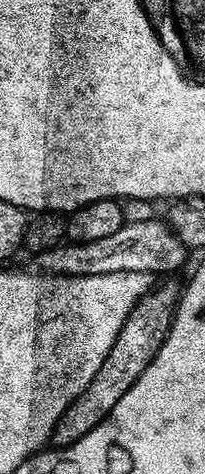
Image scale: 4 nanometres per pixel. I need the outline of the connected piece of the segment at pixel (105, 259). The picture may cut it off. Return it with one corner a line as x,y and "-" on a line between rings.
160,217
137,218
126,221
119,232
102,236
100,240
58,244
36,255
36,269
41,274
67,274
69,276
103,276
111,272
143,272
154,276
169,276
185,262
187,247
173,234
168,221

